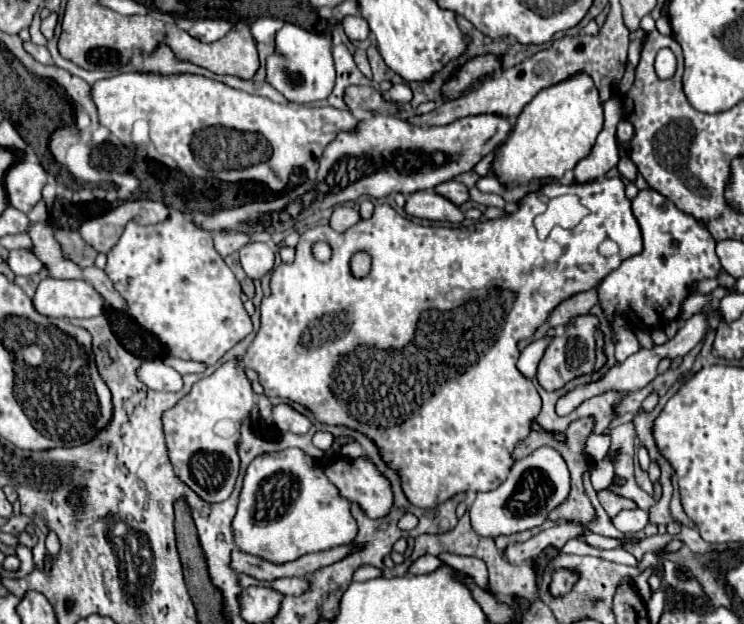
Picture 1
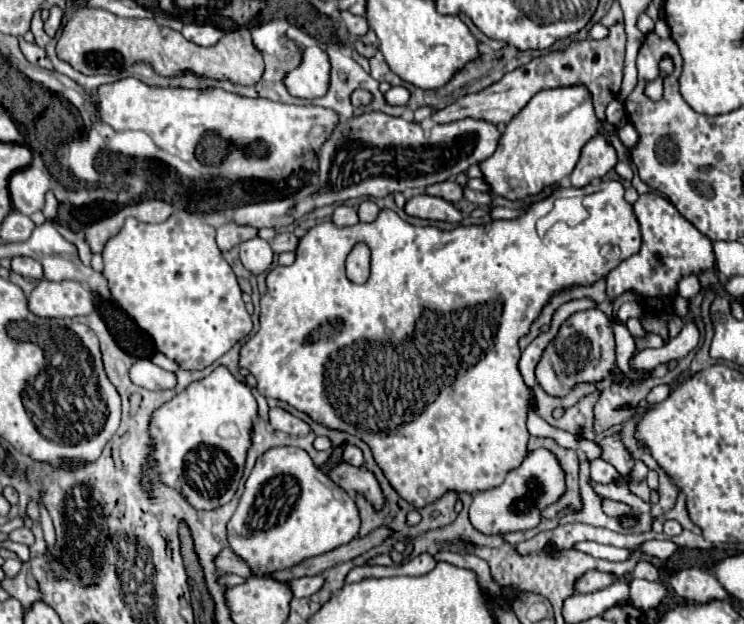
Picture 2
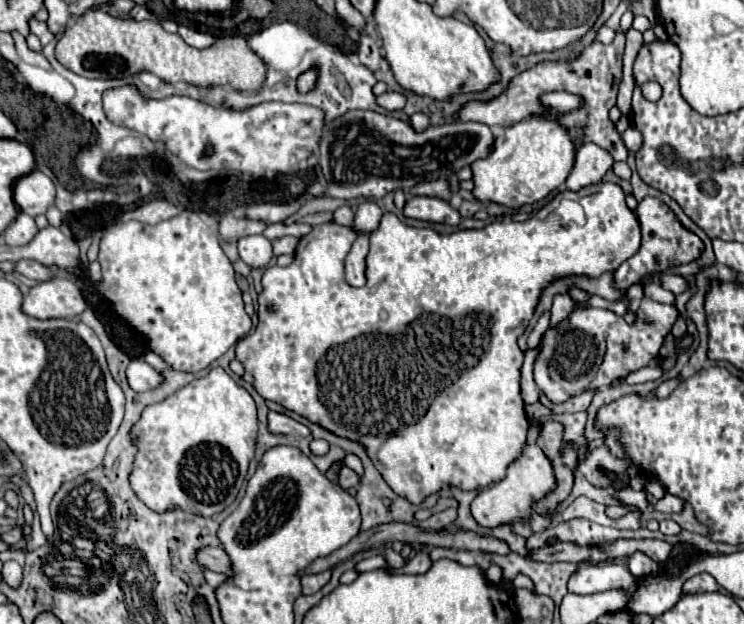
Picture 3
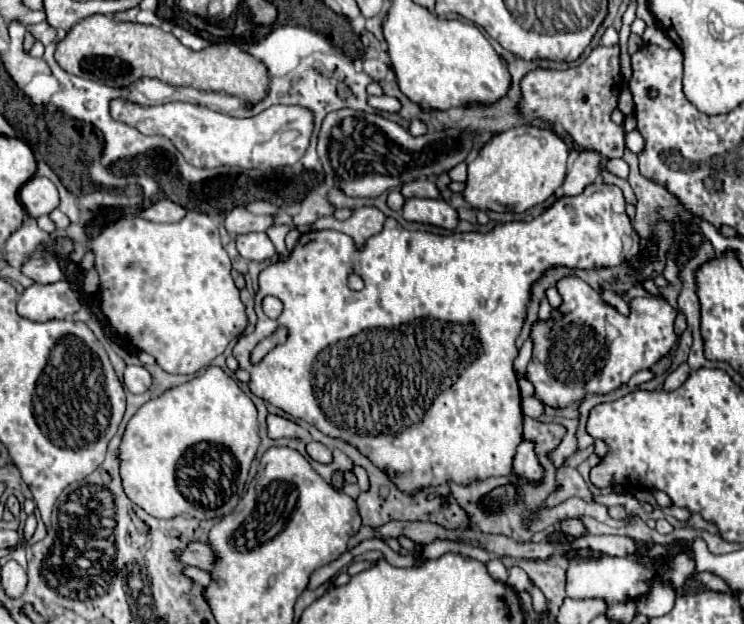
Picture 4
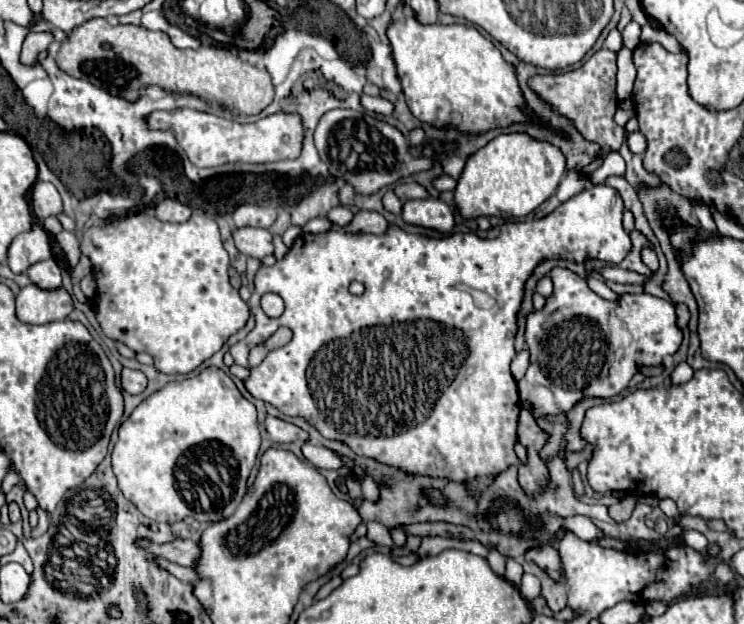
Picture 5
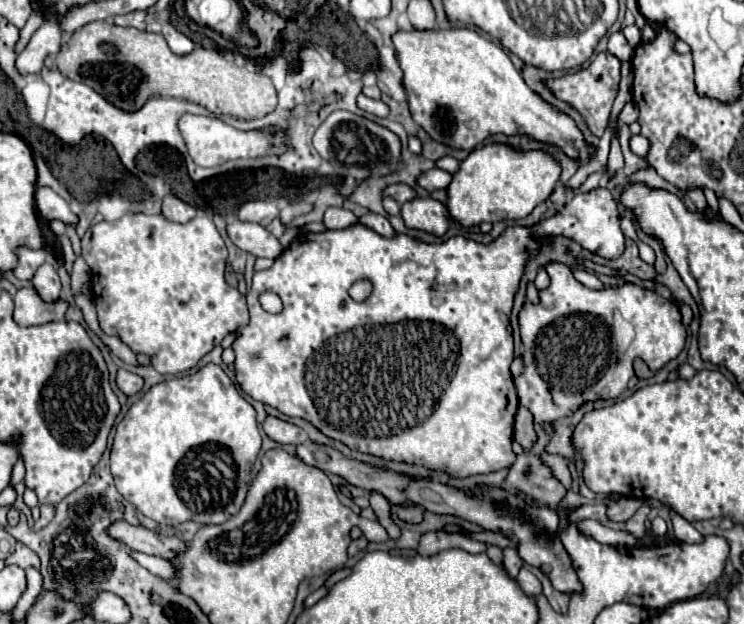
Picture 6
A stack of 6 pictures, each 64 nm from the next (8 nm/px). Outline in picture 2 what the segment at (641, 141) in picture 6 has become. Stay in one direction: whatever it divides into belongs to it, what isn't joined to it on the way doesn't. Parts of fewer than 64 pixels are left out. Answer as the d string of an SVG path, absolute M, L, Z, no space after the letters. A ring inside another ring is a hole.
M626 124L624 128L620 128L618 130L618 136L620 136L620 140L622 140L622 144L626 146L626 148L634 148L636 146L636 142L638 142L638 132L636 132L636 128L632 126L632 124Z

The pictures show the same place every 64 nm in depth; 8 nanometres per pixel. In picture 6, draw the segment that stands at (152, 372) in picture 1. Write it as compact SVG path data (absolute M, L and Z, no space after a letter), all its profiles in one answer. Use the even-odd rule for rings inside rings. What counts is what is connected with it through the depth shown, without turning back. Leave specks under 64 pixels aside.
M118 370L116 374L116 386L124 392L124 394L138 394L144 386L144 380L128 370Z

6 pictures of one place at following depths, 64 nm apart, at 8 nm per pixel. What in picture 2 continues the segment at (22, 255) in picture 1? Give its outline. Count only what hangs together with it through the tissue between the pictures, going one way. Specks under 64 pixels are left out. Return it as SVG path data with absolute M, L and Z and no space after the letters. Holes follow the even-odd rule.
M12 258L12 270L24 278L32 278L32 280L42 280L44 272L42 266L36 260L28 260L28 258Z

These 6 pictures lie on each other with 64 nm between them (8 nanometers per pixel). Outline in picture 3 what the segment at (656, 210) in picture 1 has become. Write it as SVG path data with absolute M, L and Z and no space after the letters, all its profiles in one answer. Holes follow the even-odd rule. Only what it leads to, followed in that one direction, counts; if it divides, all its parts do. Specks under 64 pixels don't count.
M644 198L640 204L638 204L638 210L636 210L636 216L640 220L640 226L642 226L642 246L638 250L638 254L634 254L632 258L628 258L616 272L614 272L614 278L616 278L616 286L618 288L628 288L648 276L644 274L654 274L654 272L660 272L660 270L666 270L668 266L674 266L674 264L684 264L684 262L690 262L694 258L700 256L702 252L702 242L696 234L688 232L686 228L682 228L672 210L662 204L658 198Z

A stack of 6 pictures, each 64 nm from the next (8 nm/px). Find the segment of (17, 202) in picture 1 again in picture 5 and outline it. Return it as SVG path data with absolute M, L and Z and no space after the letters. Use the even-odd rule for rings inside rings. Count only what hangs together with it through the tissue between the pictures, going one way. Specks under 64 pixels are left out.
M36 182L30 192L30 202L32 202L32 210L34 210L36 218L58 216L64 212L62 198L50 182Z

